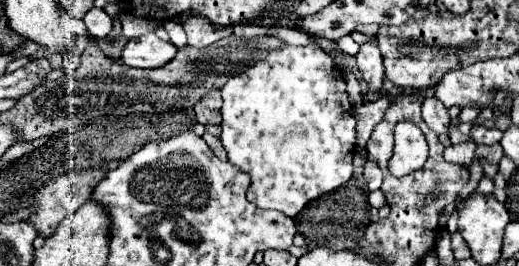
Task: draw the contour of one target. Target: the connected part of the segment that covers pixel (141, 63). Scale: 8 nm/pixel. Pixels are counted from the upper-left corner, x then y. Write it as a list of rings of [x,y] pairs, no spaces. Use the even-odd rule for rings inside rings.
[[[147,33],[139,39],[131,39],[123,49],[123,63],[137,69],[157,69],[167,65],[177,55],[177,47],[171,41],[161,41],[155,33]]]

